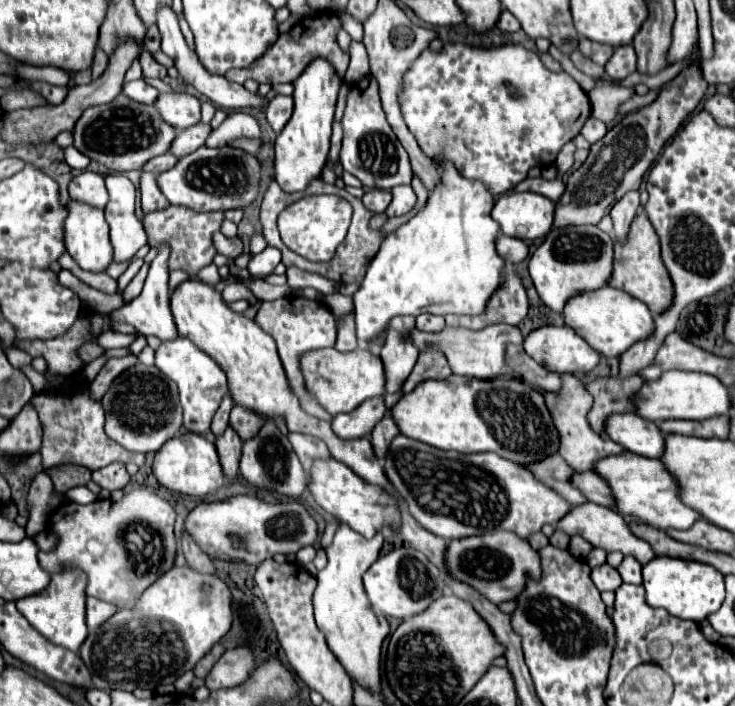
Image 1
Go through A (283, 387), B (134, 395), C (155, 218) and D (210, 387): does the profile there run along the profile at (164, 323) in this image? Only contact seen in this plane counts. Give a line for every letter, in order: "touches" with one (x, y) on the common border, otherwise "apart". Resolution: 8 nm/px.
A: touches (172, 315)
B: apart
C: touches (168, 254)
D: touches (170, 339)

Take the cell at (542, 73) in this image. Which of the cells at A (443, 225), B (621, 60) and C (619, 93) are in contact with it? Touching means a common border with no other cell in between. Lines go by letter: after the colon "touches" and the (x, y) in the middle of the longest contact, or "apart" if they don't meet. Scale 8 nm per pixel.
A: touches (464, 175)
B: apart
C: touches (589, 104)

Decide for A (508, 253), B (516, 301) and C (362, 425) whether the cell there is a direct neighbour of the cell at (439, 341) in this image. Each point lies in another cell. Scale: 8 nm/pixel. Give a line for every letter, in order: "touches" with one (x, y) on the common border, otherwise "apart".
A: apart
B: touches (480, 329)
C: apart

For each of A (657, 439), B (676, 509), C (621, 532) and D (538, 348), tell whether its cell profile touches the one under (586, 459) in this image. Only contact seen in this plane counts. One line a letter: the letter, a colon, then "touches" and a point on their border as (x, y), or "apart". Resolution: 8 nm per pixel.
A: touches (615, 442)
B: touches (605, 456)
C: apart
D: touches (569, 372)

